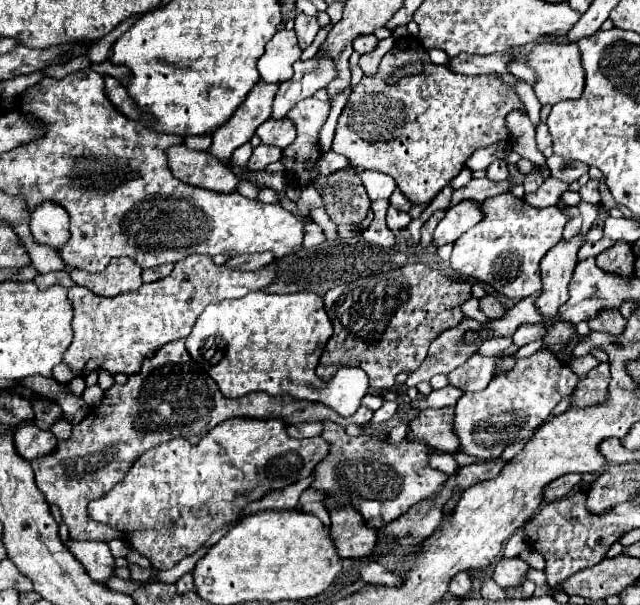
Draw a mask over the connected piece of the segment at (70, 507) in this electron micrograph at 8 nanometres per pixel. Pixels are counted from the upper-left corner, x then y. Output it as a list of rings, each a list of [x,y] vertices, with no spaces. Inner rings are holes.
[[[175,340],[159,348],[153,358],[145,360],[141,372],[129,376],[127,384],[115,384],[107,390],[101,404],[95,408],[95,414],[89,414],[75,424],[73,436],[61,440],[51,456],[35,458],[31,462],[37,488],[50,505],[59,506],[71,538],[101,542],[123,538],[121,530],[91,520],[87,514],[89,502],[103,498],[103,494],[119,484],[145,450],[173,438],[185,438],[191,444],[197,444],[199,438],[191,436],[205,436],[211,428],[229,418],[281,418],[287,424],[331,420],[341,426],[367,426],[373,418],[373,410],[361,406],[353,416],[343,418],[325,404],[301,402],[297,398],[271,398],[269,394],[247,394],[239,400],[223,398],[215,380],[187,354],[185,340]]]

